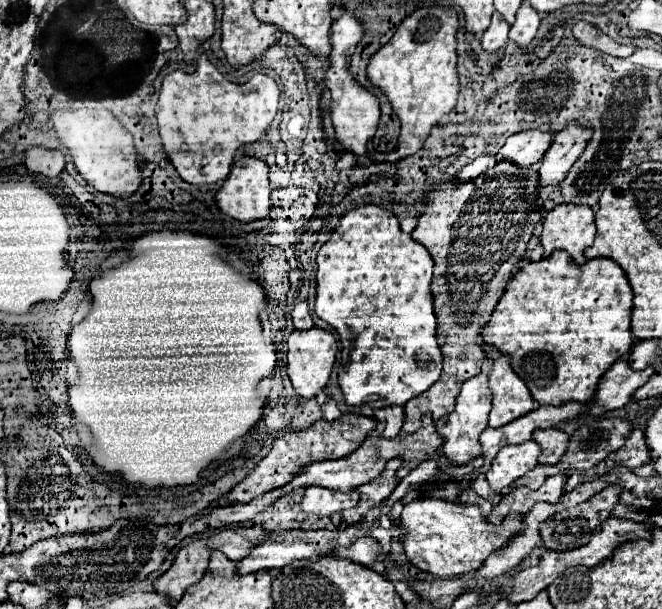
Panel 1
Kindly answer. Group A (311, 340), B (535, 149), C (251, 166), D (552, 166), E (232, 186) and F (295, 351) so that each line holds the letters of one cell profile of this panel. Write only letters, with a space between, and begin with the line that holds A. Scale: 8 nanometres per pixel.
A F
B
C E
D

